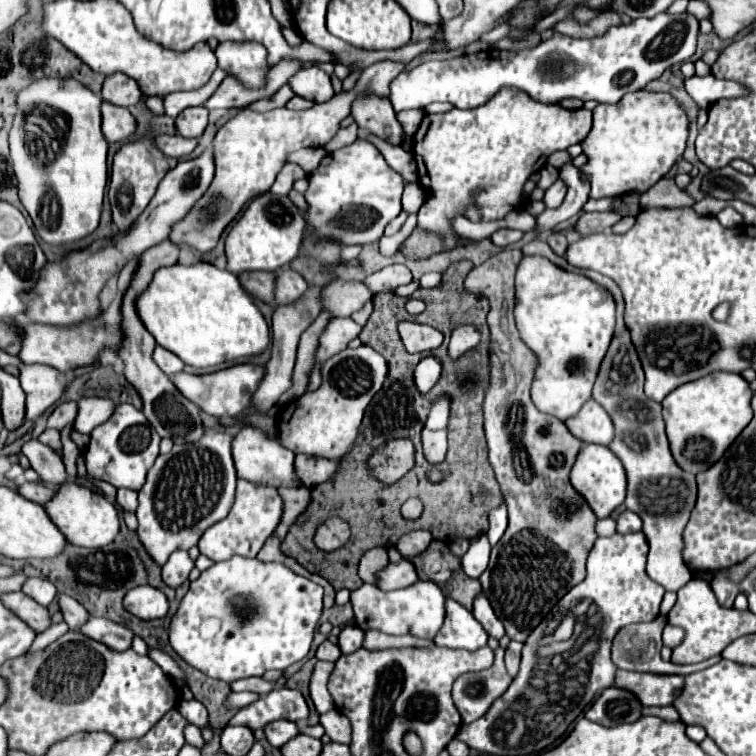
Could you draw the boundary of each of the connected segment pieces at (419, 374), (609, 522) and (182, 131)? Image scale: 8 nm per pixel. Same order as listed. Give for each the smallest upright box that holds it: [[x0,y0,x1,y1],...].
[[414,356,440,394],[596,518,616,536],[176,106,208,138]]

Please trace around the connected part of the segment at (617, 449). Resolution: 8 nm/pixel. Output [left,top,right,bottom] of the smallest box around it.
[522,240,697,590]

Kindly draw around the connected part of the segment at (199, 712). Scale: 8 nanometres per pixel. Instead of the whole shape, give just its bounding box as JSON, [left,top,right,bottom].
[178,700,212,738]

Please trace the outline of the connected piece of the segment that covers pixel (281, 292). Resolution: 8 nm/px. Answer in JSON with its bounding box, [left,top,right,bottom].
[276,268,308,306]

